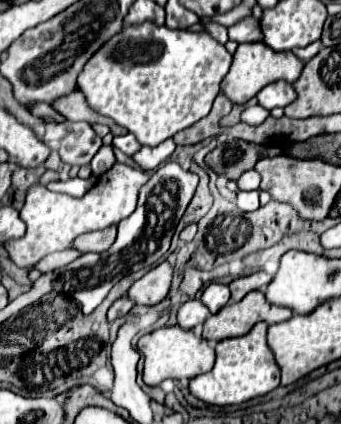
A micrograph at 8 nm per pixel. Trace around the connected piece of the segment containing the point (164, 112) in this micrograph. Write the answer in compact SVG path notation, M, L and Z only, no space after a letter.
M145 21L141 25L125 25L121 33L113 35L95 55L85 63L77 77L77 87L85 95L87 105L101 115L111 117L117 125L125 127L137 137L141 145L157 147L177 131L191 127L203 119L219 95L219 85L231 65L229 51L217 43L209 33L193 33L181 29L169 29Z

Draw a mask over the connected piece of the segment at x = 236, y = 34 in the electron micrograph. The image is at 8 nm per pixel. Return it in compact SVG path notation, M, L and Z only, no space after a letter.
M245 17L239 23L229 27L229 39L237 43L253 43L253 41L263 41L259 21L253 17Z

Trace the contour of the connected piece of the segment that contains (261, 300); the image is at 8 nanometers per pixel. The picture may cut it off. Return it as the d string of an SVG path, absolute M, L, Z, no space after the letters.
M253 291L249 293L249 297L243 297L239 303L225 305L219 313L211 315L205 321L203 337L209 341L239 337L239 335L245 335L259 321L265 321L271 325L271 323L287 321L291 315L293 315L291 309L271 305L267 303L261 291Z

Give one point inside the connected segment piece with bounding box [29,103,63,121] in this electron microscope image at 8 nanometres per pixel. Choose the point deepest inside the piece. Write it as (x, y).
(38, 109)

